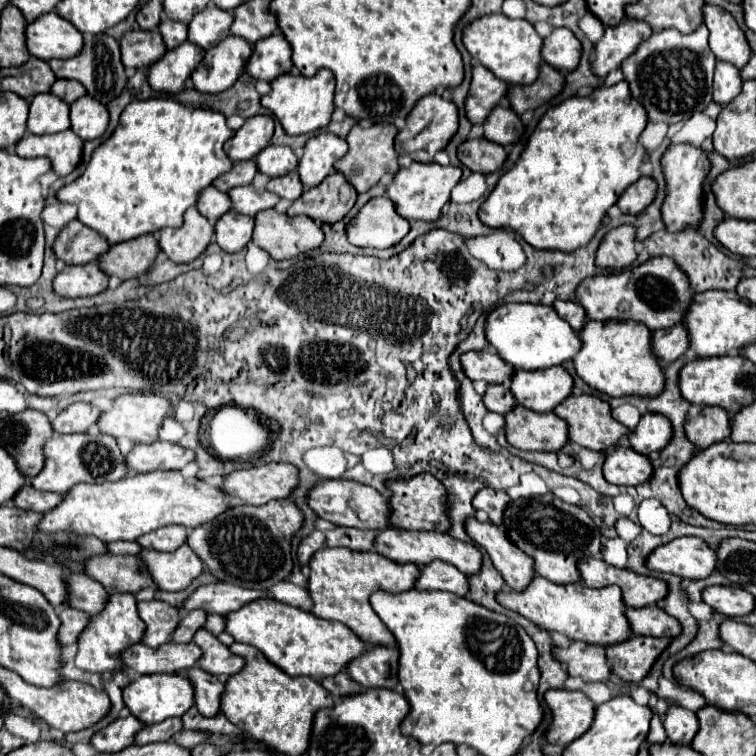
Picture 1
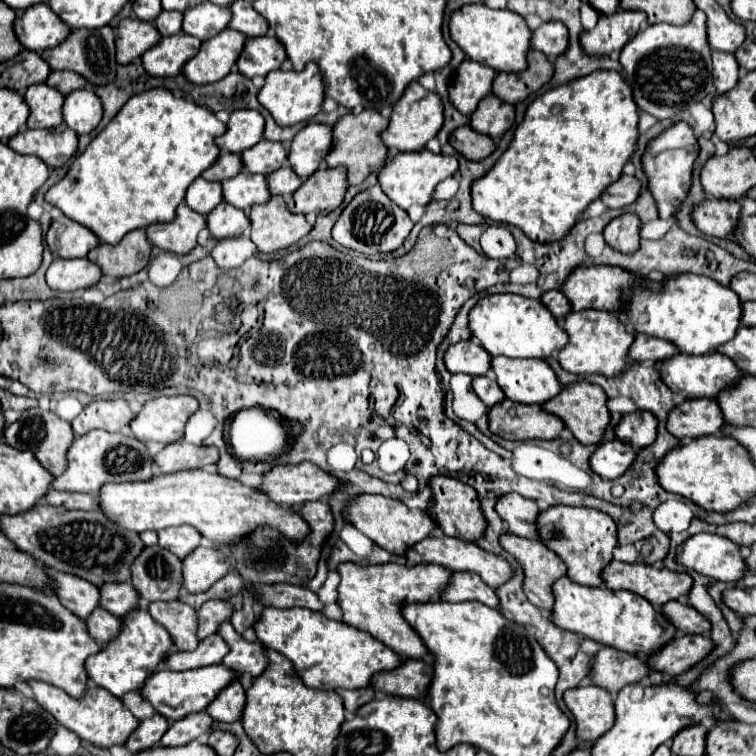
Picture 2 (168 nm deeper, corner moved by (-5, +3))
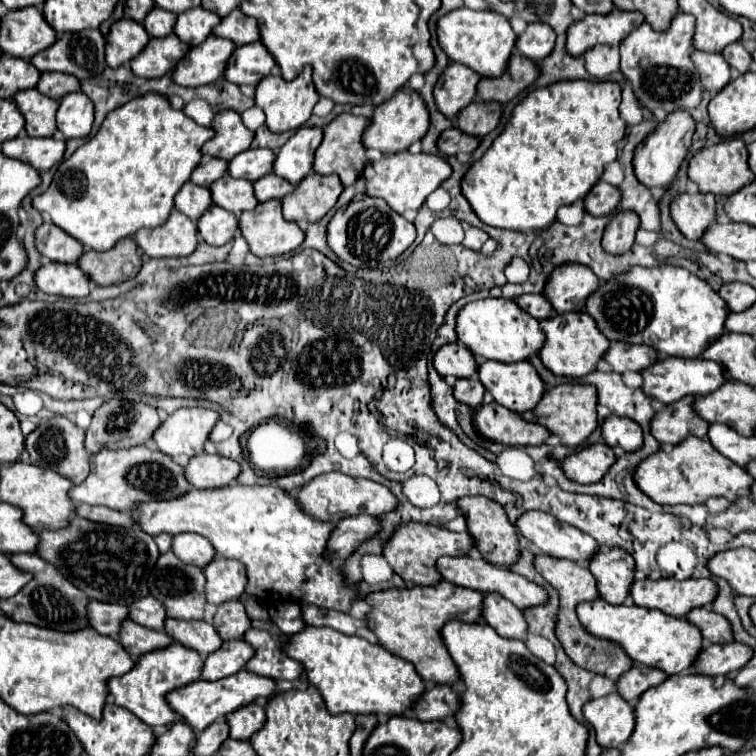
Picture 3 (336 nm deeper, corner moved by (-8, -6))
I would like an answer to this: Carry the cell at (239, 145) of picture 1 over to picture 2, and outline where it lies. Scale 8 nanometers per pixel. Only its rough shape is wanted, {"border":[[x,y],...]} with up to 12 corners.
{"border":[[235,109],[217,147],[243,153],[261,141],[259,111]]}

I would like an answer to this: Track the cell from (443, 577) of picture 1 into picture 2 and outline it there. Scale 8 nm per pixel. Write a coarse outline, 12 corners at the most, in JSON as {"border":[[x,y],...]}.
{"border":[[453,573],[445,601],[479,601],[501,611],[477,573]]}

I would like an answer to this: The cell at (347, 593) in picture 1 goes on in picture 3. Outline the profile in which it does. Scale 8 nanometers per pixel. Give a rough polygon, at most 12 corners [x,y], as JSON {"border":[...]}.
{"border":[[452,582],[362,598],[378,644],[426,682],[458,670],[440,628],[482,620],[482,594]]}

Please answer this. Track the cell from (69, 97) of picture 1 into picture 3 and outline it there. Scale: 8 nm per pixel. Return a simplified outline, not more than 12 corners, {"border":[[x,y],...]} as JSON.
{"border":[[44,72],[36,88],[62,100],[80,90],[80,80],[60,72]]}

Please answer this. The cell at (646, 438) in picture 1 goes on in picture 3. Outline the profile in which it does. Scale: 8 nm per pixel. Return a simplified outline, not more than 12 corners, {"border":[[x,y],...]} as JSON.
{"border":[[608,416],[602,436],[618,452],[644,446],[638,422]]}

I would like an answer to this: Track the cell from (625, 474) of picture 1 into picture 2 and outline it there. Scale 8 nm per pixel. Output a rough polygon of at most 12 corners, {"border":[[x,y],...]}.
{"border":[[605,441],[589,457],[591,471],[617,479],[635,459],[631,445]]}

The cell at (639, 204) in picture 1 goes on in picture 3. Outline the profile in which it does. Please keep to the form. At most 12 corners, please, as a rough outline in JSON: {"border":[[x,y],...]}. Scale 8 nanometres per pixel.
{"border":[[600,180],[584,200],[592,216],[606,216],[622,200],[620,190]]}

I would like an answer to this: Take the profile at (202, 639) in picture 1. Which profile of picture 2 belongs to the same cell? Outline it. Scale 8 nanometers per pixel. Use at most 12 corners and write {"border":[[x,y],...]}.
{"border":[[229,621],[219,635],[231,647],[223,665],[259,677],[269,659],[263,643],[249,643]]}

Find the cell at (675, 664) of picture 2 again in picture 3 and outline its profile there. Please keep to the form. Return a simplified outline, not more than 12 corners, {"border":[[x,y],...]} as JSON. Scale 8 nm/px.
{"border":[[710,644],[692,668],[726,676],[752,658],[744,644]]}

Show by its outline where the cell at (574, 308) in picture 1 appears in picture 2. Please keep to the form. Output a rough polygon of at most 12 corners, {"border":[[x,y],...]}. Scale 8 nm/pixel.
{"border":[[545,291],[539,299],[563,319],[571,305],[561,291]]}

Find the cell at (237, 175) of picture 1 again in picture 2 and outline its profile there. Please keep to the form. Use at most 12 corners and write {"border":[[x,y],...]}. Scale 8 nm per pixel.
{"border":[[221,153],[205,173],[207,181],[223,181],[241,171],[241,157]]}

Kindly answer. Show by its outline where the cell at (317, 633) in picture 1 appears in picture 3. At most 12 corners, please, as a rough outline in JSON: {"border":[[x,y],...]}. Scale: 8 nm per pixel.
{"border":[[306,626],[284,642],[330,714],[396,716],[414,666],[378,644]]}

